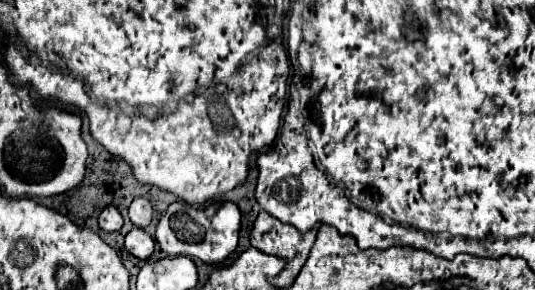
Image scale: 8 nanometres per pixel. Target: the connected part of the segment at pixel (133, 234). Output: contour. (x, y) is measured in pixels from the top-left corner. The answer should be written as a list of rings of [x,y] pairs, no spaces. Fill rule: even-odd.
[[[132,228],[126,234],[126,250],[136,258],[146,260],[154,250],[154,240],[142,228]]]

